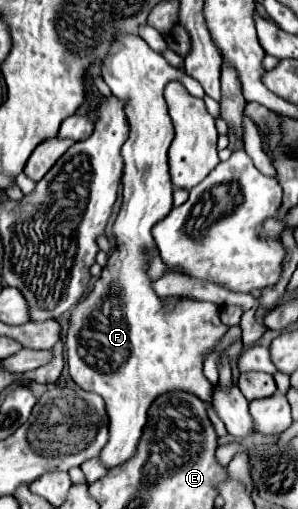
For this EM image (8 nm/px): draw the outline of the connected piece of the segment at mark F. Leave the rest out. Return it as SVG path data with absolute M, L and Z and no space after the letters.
M119 37L119 41L115 41L115 45L111 45L111 53L107 53L107 57L101 61L101 75L103 75L103 81L109 85L109 89L113 91L113 95L119 95L121 99L127 101L127 119L129 119L129 125L131 125L131 133L129 133L129 139L125 141L123 145L123 161L125 161L125 173L123 173L123 203L121 203L121 209L117 213L117 219L113 221L111 225L111 233L115 237L115 251L109 255L107 259L107 267L103 269L101 277L95 281L93 289L87 293L87 297L83 297L83 301L79 301L79 305L75 305L75 309L71 311L69 315L69 329L67 329L67 335L65 335L65 347L67 347L67 369L69 369L69 375L71 379L77 383L77 387L81 387L83 391L89 391L89 393L97 393L99 397L103 397L105 401L105 409L107 409L107 415L109 415L109 441L107 445L103 447L101 451L101 461L105 463L105 467L115 467L115 465L121 465L123 461L131 459L137 451L137 443L139 443L139 437L141 437L141 431L145 427L145 421L147 421L147 409L151 407L151 403L155 401L155 397L159 397L161 393L167 393L167 391L189 391L193 395L197 395L201 401L209 403L211 401L211 395L213 395L213 385L203 377L203 355L209 353L217 341L227 333L227 327L221 323L219 319L219 305L215 303L209 303L209 301L191 301L191 299L177 299L177 305L175 309L171 309L171 313L167 313L167 309L163 309L163 305L167 301L173 301L173 297L169 299L163 299L163 297L157 297L155 289L151 287L151 277L147 275L147 263L151 259L151 251L155 249L155 241L153 241L153 235L151 235L151 229L157 221L161 221L173 207L173 183L171 183L171 177L169 177L169 165L167 165L167 149L173 141L173 123L171 123L171 117L167 113L167 103L165 103L165 97L163 97L163 89L169 81L178 79L187 91L194 97L203 98L205 96L204 89L201 84L175 67L171 67L159 53L155 53L141 37Z

